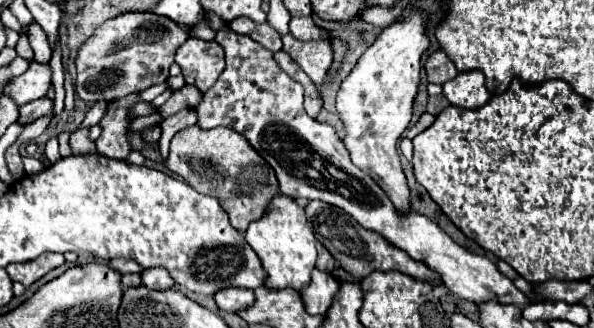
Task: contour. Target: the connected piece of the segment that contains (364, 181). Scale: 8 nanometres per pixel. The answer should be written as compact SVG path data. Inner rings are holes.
M231 28L219 30L215 34L215 42L225 50L227 68L195 106L199 128L211 130L227 126L243 134L275 170L279 190L283 194L291 198L321 200L345 210L363 228L381 234L391 246L407 252L415 262L423 262L427 268L435 270L451 294L475 304L491 300L493 296L503 304L515 304L519 308L529 304L529 298L497 270L491 258L471 254L457 246L423 214L413 210L399 214L381 186L351 162L335 128L313 120L305 112L303 86L279 68L271 50L265 50L249 36L231 32Z

